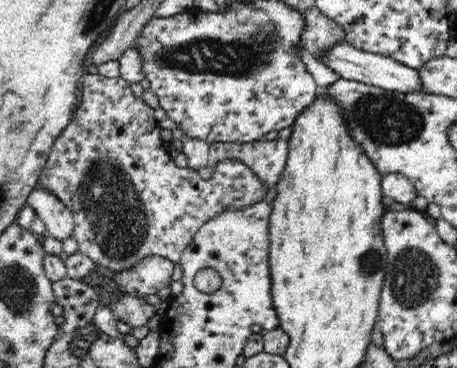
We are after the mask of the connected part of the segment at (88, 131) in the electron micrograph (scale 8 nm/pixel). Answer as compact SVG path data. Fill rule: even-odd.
M86 74L80 86L81 100L71 123L55 140L37 186L52 192L71 209L78 251L108 274L127 272L145 257L165 257L177 264L185 247L205 223L223 211L255 206L269 195L265 183L237 159L219 164L209 180L201 178L194 169L178 168L169 156L169 145L161 139L162 128L155 119L154 108L135 98L131 85L120 76L102 78L99 74Z

